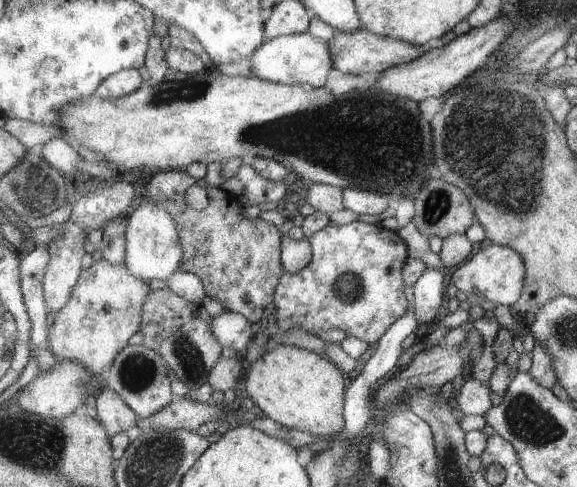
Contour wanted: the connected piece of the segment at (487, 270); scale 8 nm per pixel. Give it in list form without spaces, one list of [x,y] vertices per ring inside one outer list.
[[[491,244],[473,255],[453,274],[451,282],[463,292],[481,292],[489,305],[513,306],[523,294],[526,281],[526,264],[519,251],[503,245]]]

